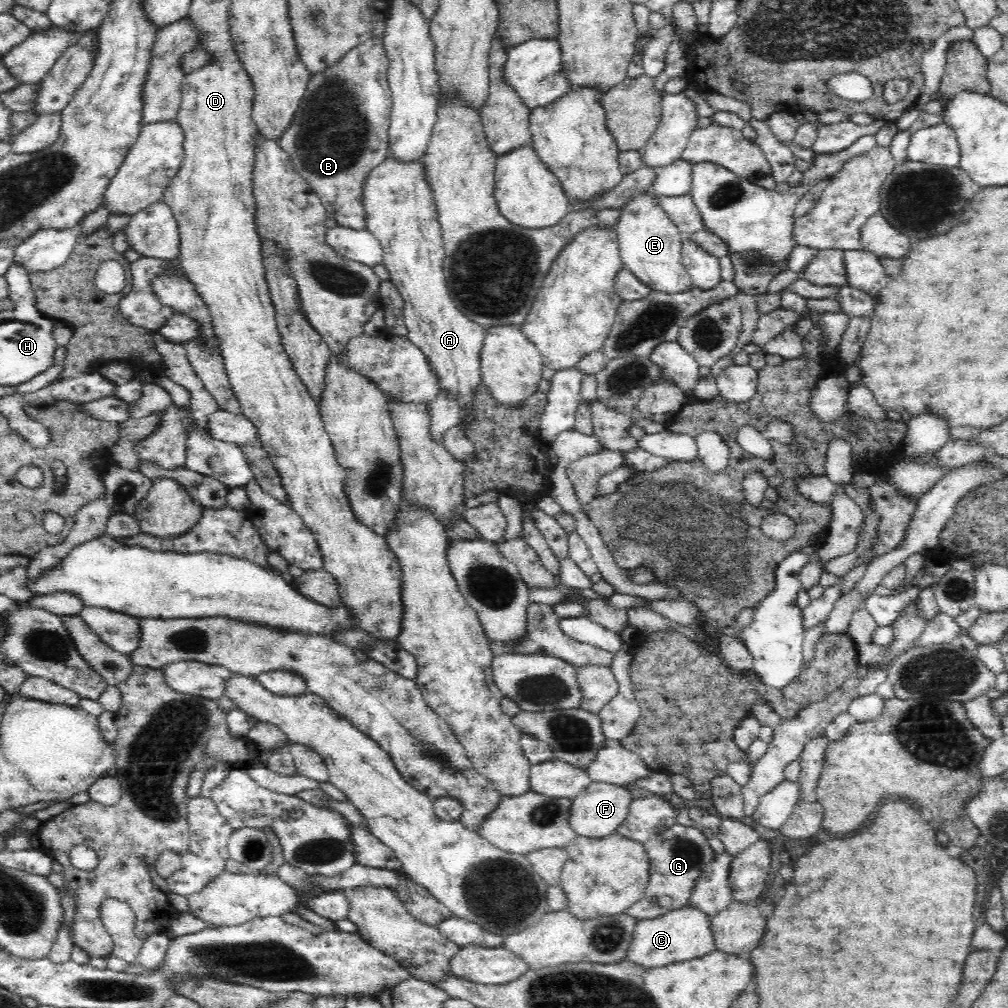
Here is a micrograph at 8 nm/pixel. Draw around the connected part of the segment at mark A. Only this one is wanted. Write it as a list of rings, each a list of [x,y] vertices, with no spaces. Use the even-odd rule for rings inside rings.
[[[388,154],[388,158],[370,172],[364,184],[364,209],[368,215],[366,230],[381,242],[383,264],[389,271],[390,281],[404,300],[403,316],[408,330],[407,338],[423,352],[436,377],[439,392],[460,405],[461,417],[456,425],[459,426],[459,430],[466,433],[468,428],[472,430],[470,422],[476,416],[475,402],[481,392],[480,386],[483,384],[480,354],[484,348],[487,331],[464,316],[450,297],[443,272],[445,248],[440,223],[437,219],[436,207],[433,206],[433,194],[428,188],[428,183],[425,182],[424,173],[422,160],[412,162],[412,164],[400,164]]]

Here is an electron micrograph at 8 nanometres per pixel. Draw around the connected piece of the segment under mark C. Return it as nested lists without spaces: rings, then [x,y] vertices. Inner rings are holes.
[[[684,905],[672,909],[653,919],[641,920],[636,924],[634,940],[626,959],[644,967],[672,964],[676,961],[692,960],[716,950],[716,937],[712,927],[712,915],[696,905]]]

